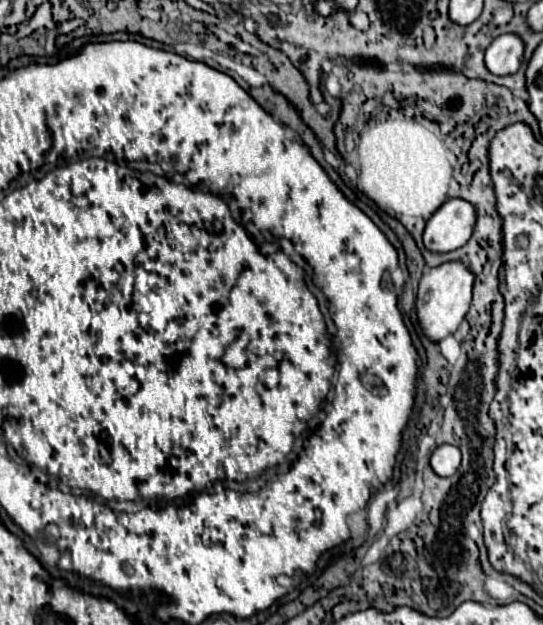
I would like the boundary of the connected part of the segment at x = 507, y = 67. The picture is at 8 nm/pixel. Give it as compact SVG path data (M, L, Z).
M500 35L486 49L484 63L494 75L512 75L524 61L524 41L518 35Z

